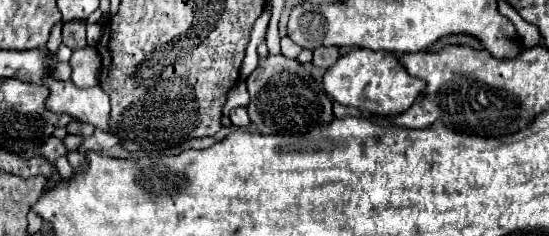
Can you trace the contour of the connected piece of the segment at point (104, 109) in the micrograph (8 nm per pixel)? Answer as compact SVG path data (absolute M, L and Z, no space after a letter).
M46 52L44 56L48 64L48 76L44 76L44 84L48 86L50 94L46 98L46 108L54 114L70 114L74 120L92 124L100 130L108 128L108 94L102 92L100 86L82 90L72 80L58 80L54 78L54 70L60 64L58 56L52 52Z

